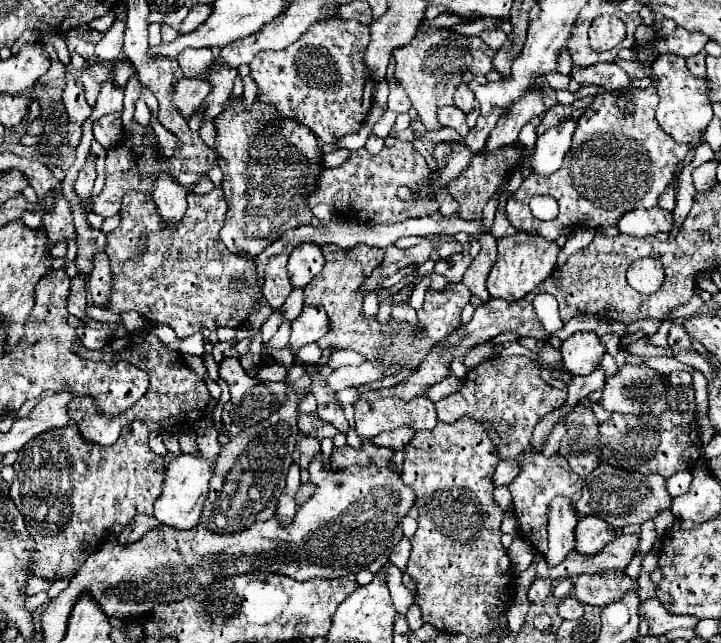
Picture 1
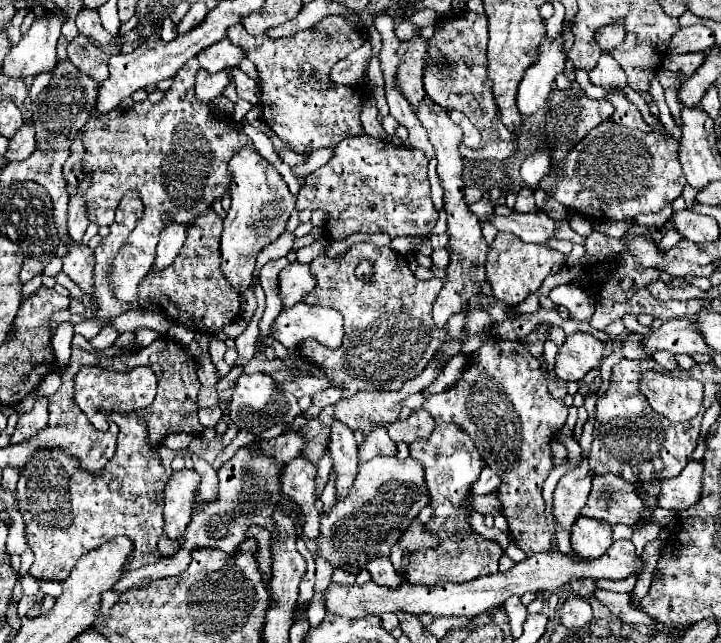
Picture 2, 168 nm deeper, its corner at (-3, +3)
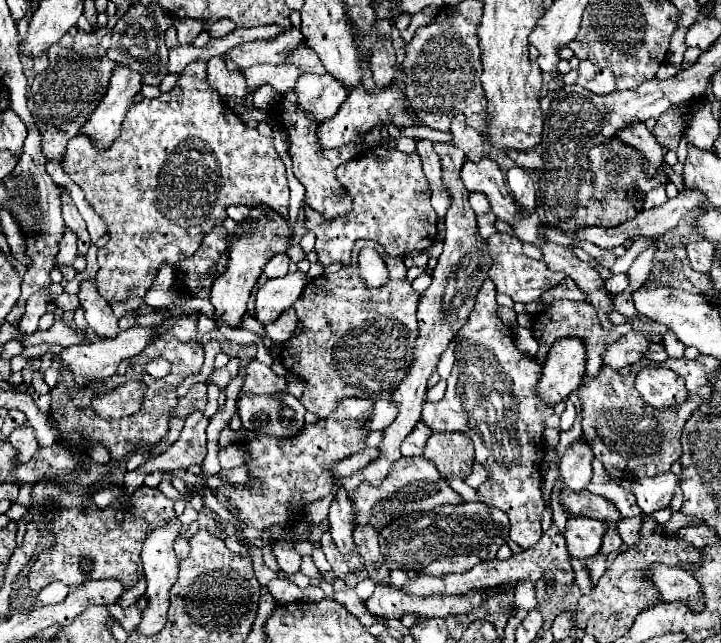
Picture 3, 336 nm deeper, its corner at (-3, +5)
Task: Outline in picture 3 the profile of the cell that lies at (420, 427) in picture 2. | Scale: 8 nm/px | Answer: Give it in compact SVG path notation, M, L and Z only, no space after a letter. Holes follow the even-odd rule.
M421 420L417 422L417 428L413 428L413 432L403 440L401 446L401 454L403 456L421 456L423 454L423 446L427 442L427 438L431 436L431 428L427 428L427 424L423 424Z

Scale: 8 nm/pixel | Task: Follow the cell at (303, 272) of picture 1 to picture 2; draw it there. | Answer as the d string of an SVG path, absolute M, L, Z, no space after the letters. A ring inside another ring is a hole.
M293 262L279 274L279 296L283 302L283 308L291 308L297 302L303 300L309 290L313 290L313 274L307 264Z

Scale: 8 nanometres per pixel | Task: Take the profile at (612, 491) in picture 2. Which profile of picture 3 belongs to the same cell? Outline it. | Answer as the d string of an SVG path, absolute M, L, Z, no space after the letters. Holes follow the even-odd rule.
M563 488L561 502L567 506L569 514L575 514L575 516L587 516L587 518L595 518L607 524L609 522L617 524L621 520L621 512L611 500L607 500L605 496L591 494L587 490L575 494L569 488Z

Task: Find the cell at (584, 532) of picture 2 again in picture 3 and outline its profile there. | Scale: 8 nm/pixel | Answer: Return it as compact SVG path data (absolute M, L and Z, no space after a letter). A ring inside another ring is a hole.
M569 516L565 540L567 540L567 552L571 558L587 560L589 556L595 556L601 548L601 536L605 534L605 524L601 520L585 520L585 516Z

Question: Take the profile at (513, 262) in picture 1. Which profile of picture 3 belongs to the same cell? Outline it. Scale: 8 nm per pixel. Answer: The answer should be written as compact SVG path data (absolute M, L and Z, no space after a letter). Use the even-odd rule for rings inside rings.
M495 232L487 240L489 244L489 254L493 258L493 266L489 268L489 278L493 280L495 288L499 294L507 294L513 302L537 302L541 294L553 286L557 286L565 274L563 272L551 272L543 260L533 260L523 254L521 242L513 234L499 234Z

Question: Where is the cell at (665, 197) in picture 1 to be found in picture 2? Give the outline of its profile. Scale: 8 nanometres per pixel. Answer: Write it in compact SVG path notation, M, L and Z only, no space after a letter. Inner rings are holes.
M667 204L659 213L639 214L634 218L633 224L649 227L663 226L672 215L672 204Z

